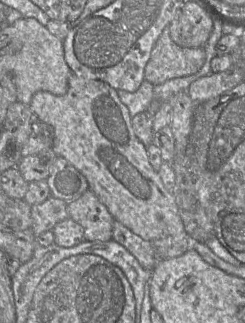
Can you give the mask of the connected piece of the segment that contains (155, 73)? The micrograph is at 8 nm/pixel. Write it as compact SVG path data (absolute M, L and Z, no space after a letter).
M168 26L164 28L144 69L144 79L154 86L197 73L205 62L203 48L182 48L170 37Z

